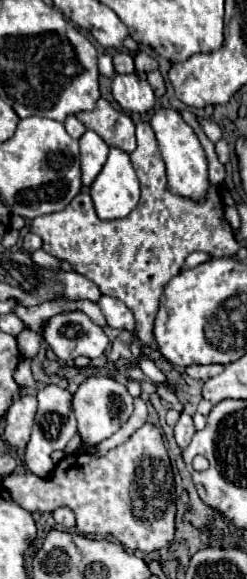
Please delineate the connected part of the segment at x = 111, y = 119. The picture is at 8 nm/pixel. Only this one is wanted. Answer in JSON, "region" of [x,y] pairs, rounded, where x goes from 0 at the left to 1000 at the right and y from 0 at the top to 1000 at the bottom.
{"region":[[[409,168],[377,192],[328,192],[312,195],[312,206],[352,223],[401,230],[441,254],[482,254],[514,264],[547,261],[555,240],[538,206],[506,192],[466,188],[433,171]]]}

